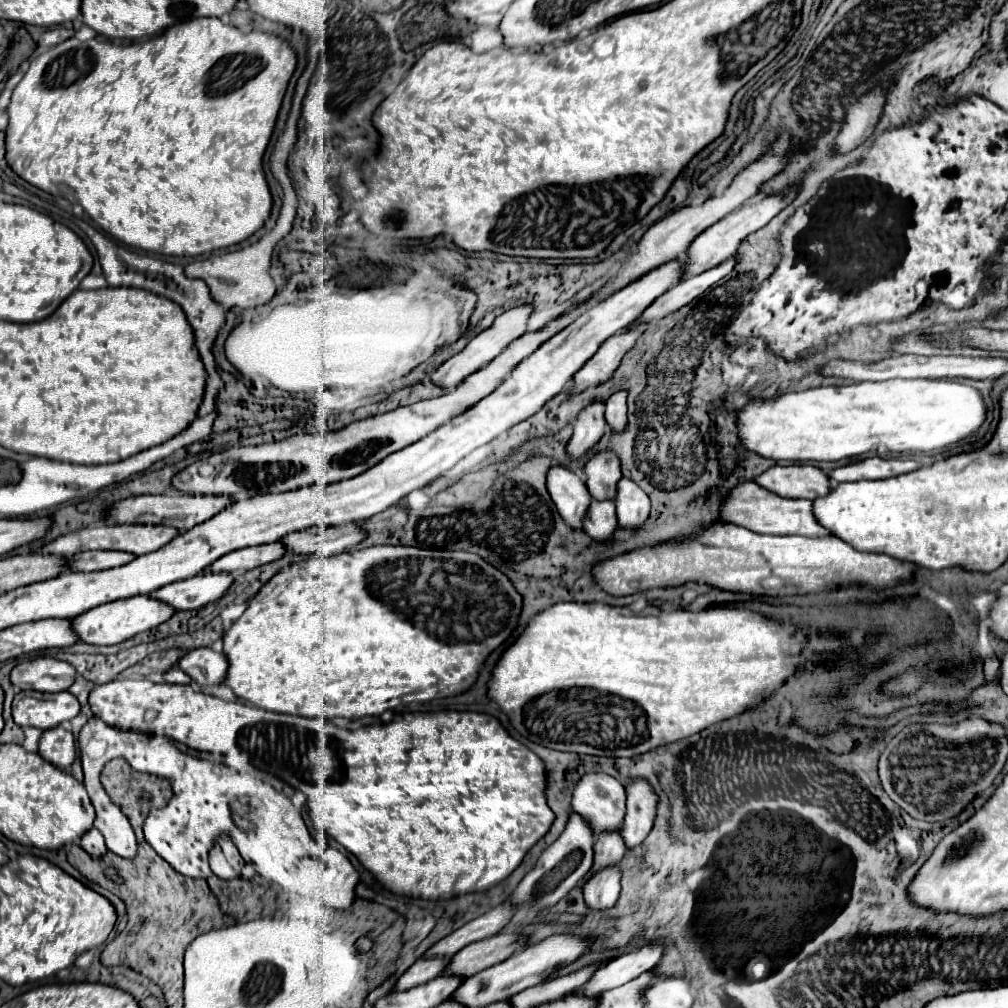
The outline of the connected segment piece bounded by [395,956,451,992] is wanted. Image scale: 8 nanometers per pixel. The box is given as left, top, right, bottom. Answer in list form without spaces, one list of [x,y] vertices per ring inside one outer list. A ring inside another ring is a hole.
[[[435,956],[435,958],[421,958],[417,960],[395,984],[395,992],[399,990],[407,990],[413,986],[419,986],[427,980],[433,980],[437,976],[441,976],[443,968],[447,968],[451,958],[443,958],[443,956]]]

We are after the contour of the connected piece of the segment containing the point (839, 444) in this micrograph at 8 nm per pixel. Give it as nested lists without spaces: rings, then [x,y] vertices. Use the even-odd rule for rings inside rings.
[[[883,380],[883,382],[857,382],[849,386],[821,386],[803,392],[783,394],[773,400],[753,400],[739,412],[739,438],[743,446],[765,458],[775,460],[843,460],[865,452],[873,452],[879,446],[891,452],[931,452],[943,450],[955,442],[967,440],[985,424],[987,406],[977,388],[953,380]]]

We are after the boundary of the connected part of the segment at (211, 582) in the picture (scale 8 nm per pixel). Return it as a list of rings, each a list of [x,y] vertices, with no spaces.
[[[205,570],[199,576],[167,584],[157,592],[151,592],[151,596],[171,604],[175,610],[195,610],[225,596],[231,584],[233,584],[231,572]]]

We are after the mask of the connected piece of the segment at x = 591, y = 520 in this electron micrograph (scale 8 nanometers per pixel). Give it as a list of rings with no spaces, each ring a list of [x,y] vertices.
[[[593,500],[585,520],[583,520],[583,530],[593,538],[593,540],[611,540],[615,530],[619,528],[617,516],[615,516],[615,504],[605,500]]]

